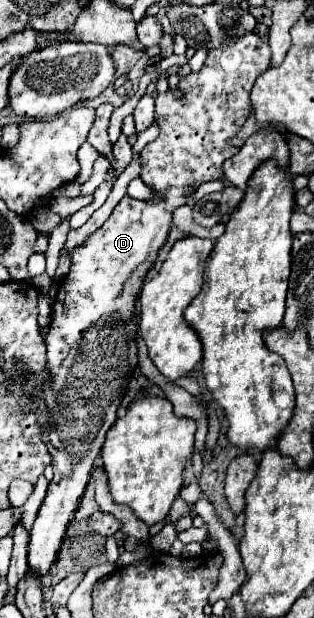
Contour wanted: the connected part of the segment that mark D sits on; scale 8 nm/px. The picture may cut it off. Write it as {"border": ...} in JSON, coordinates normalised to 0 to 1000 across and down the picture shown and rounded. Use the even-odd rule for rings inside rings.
{"border":[[[787,53],[736,70],[704,70],[672,79],[640,115],[602,118],[589,128],[564,134],[570,147],[589,147],[589,157],[557,157],[545,147],[506,150],[494,157],[494,196],[506,202],[506,222],[462,235],[449,244],[449,280],[462,299],[487,306],[487,322],[443,325],[398,316],[379,332],[360,338],[354,351],[283,380],[258,396],[245,396],[226,409],[232,432],[226,442],[194,455],[188,474],[169,490],[169,516],[156,529],[150,555],[150,600],[162,607],[169,623],[143,623],[143,655],[156,665],[156,688],[137,701],[137,714],[169,739],[169,775],[156,782],[150,801],[131,814],[118,840],[99,856],[92,875],[92,914],[105,930],[137,930],[162,921],[188,898],[188,885],[207,866],[220,843],[232,840],[239,820],[258,811],[258,801],[283,782],[283,769],[303,749],[303,739],[322,733],[334,717],[334,704],[373,678],[373,659],[404,633],[404,623],[436,594],[436,481],[449,474],[455,451],[487,435],[500,422],[506,403],[532,393],[551,341],[596,328],[596,319],[627,309],[627,303],[653,293],[710,286],[710,261],[742,254],[761,241],[729,231],[736,222],[774,206],[799,183],[793,150],[812,128],[850,112],[863,102],[857,63],[825,60],[818,53]]]}

